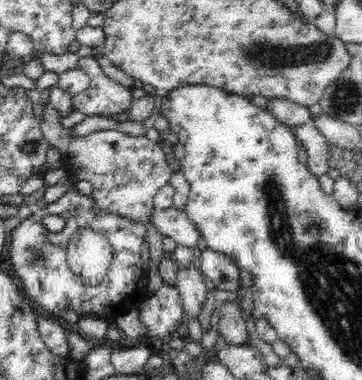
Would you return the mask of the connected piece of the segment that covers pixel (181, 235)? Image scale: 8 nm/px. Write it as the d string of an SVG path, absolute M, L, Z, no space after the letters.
M154 206L150 222L154 224L155 229L161 235L172 238L178 246L191 249L198 248L201 234L194 222L189 220L185 209L176 209L174 206L160 209Z

